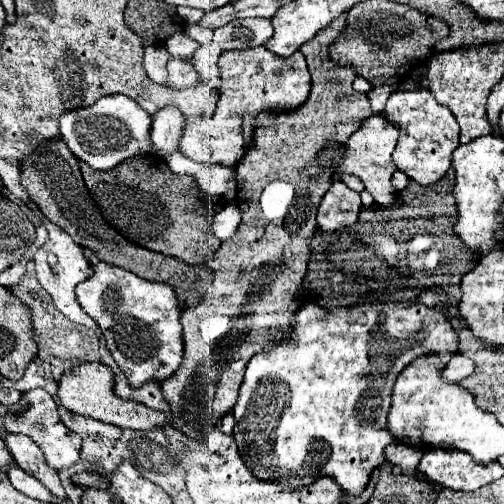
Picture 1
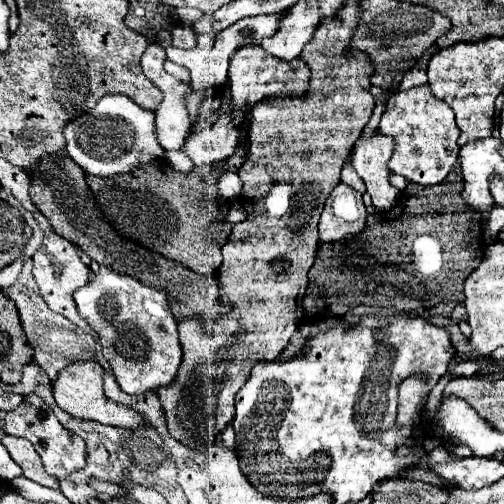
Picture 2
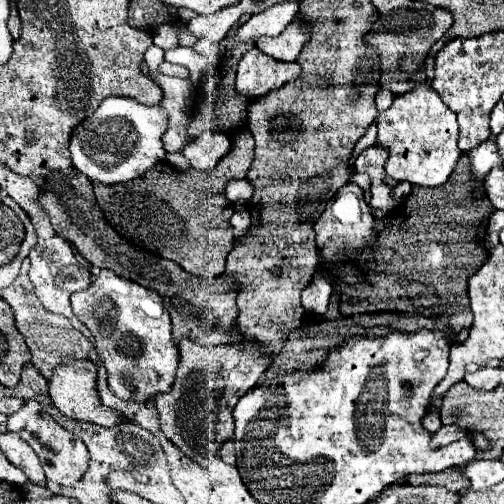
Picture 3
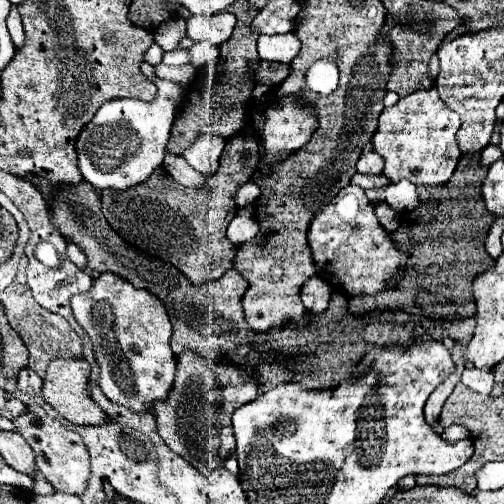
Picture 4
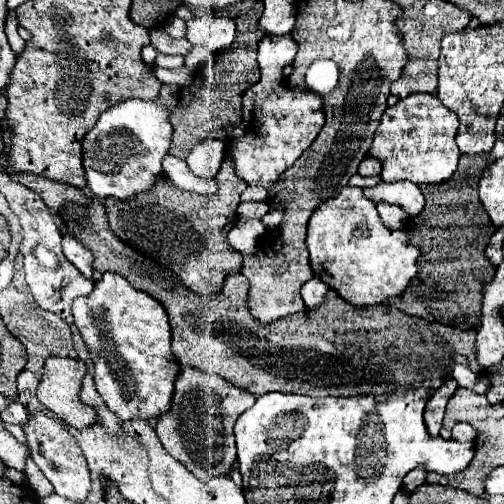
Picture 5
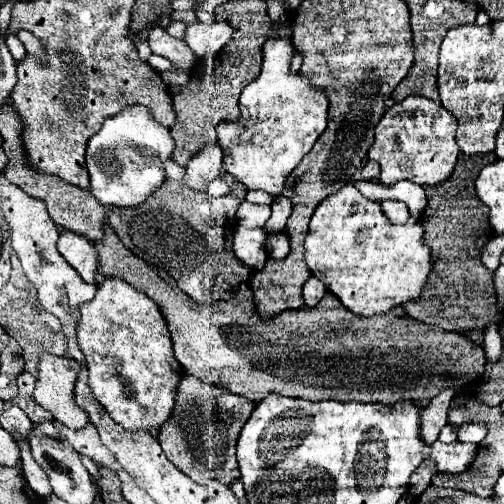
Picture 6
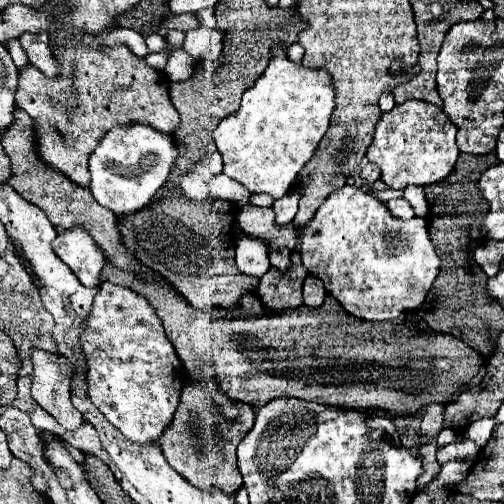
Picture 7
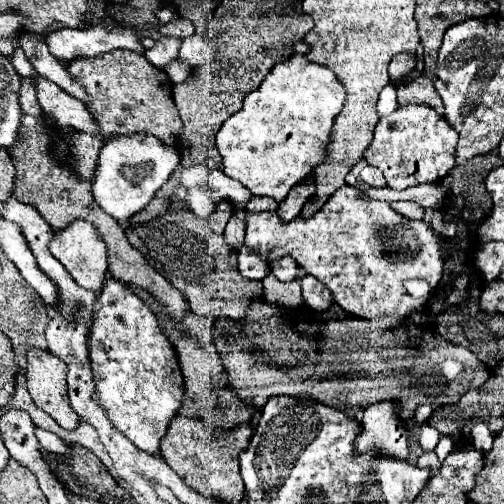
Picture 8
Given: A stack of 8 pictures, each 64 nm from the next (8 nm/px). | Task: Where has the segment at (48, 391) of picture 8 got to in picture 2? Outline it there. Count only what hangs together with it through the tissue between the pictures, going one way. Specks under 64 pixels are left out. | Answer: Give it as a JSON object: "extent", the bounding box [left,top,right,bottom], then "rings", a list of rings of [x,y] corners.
{"extent":[52,360,146,428],"rings":[[[92,360],[92,362],[76,362],[66,366],[60,374],[58,380],[52,384],[54,386],[54,398],[56,404],[68,412],[70,416],[76,418],[88,418],[88,420],[96,420],[100,424],[110,424],[110,426],[120,426],[120,428],[140,428],[146,426],[146,418],[142,412],[124,406],[124,404],[116,404],[110,398],[106,398],[104,394],[104,368]]]}

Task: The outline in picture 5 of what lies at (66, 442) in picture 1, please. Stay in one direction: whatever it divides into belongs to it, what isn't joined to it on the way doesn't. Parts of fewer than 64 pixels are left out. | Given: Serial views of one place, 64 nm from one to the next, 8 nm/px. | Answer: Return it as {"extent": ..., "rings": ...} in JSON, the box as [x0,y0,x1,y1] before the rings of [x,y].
{"extent":[22,412,90,502],"rings":[[[42,412],[30,414],[28,422],[22,424],[22,430],[26,434],[28,448],[32,452],[32,460],[44,472],[44,476],[52,482],[54,492],[60,496],[84,502],[84,498],[90,492],[90,472],[88,472],[86,456],[82,448],[76,444],[76,438],[68,430],[64,430],[64,426],[58,420],[48,418]]]}

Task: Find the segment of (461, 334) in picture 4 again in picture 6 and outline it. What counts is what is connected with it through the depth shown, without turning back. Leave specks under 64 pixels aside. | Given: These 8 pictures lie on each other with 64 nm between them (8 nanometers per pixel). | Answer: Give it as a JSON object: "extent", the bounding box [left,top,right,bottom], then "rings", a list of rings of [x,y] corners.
{"extent":[92,222,484,406],"rings":[[[106,222],[106,232],[102,240],[92,242],[98,252],[98,272],[102,276],[118,276],[132,284],[136,290],[150,296],[162,310],[174,344],[174,356],[192,376],[198,376],[210,384],[222,384],[230,392],[246,396],[252,402],[264,400],[264,396],[276,392],[280,396],[294,396],[304,400],[356,400],[356,402],[384,402],[392,404],[396,400],[416,400],[416,404],[426,406],[442,388],[454,386],[456,394],[462,394],[468,386],[478,382],[484,372],[482,348],[468,336],[458,332],[446,332],[428,326],[420,320],[410,318],[404,310],[394,308],[388,314],[360,316],[342,304],[336,308],[300,308],[282,312],[276,320],[262,320],[256,314],[252,294],[246,296],[246,282],[240,282],[232,292],[232,300],[216,300],[212,304],[198,304],[188,294],[184,294],[176,280],[162,268],[146,264],[134,256],[116,236],[116,232]]]}

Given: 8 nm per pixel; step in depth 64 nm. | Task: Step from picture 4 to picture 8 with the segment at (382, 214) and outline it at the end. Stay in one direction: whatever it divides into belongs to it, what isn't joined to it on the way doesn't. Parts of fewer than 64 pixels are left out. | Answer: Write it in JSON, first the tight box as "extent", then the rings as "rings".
{"extent":[390,202,424,220],"rings":[[[392,202],[390,206],[408,220],[422,220],[424,216],[424,208],[418,206],[416,202]]]}

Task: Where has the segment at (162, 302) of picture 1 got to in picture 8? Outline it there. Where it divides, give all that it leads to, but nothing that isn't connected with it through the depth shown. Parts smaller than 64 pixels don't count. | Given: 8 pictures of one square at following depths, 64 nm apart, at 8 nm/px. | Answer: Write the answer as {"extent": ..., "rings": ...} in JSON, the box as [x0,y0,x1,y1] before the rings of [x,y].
{"extent":[88,278,184,452],"rings":[[[108,278],[104,288],[96,298],[96,312],[92,318],[90,334],[88,334],[88,352],[92,362],[94,376],[94,394],[92,398],[102,406],[110,422],[140,450],[158,452],[158,444],[166,434],[170,420],[176,416],[182,396],[184,396],[184,376],[178,364],[178,356],[166,334],[160,330],[154,312],[148,308],[144,300],[124,288],[118,280]]]}

